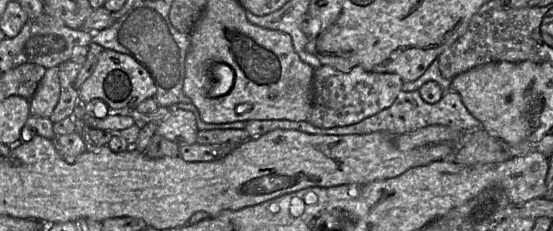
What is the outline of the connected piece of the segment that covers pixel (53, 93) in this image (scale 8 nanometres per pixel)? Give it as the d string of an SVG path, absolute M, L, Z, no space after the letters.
M58 67L47 69L30 102L30 115L49 118L60 97Z

